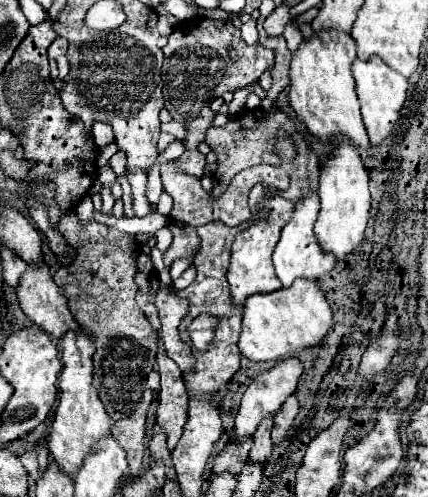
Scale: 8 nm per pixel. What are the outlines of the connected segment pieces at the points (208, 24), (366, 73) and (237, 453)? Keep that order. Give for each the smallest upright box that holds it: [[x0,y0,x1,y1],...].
[[163,18,275,178],[351,56,407,144],[215,440,253,474]]

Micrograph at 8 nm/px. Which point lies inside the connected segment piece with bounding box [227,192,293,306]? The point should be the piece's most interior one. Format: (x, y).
(251, 270)

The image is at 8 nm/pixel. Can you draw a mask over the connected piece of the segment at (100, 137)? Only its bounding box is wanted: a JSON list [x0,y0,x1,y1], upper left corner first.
[93,122,113,148]

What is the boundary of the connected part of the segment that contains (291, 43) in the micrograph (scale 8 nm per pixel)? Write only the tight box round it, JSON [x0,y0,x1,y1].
[283,21,302,53]

